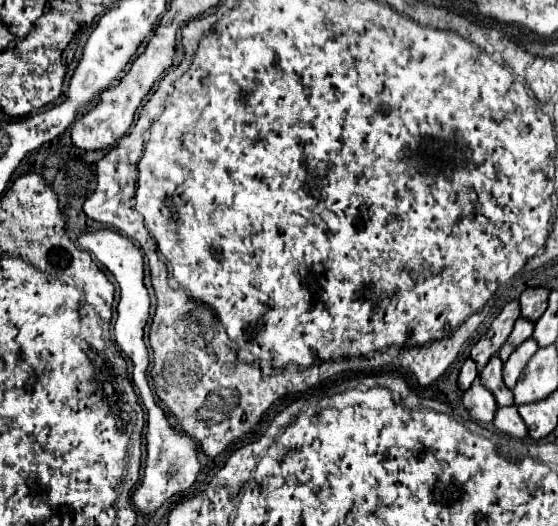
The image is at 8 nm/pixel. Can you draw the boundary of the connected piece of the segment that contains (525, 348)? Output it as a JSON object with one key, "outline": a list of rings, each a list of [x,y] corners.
{"outline":[[[529,338],[527,342],[523,342],[523,344],[509,356],[509,360],[505,362],[505,370],[503,370],[503,380],[505,380],[505,386],[507,386],[509,390],[513,390],[517,378],[521,376],[523,368],[527,366],[529,358],[537,352],[537,348],[539,348],[539,346],[535,344],[535,340]]]}

